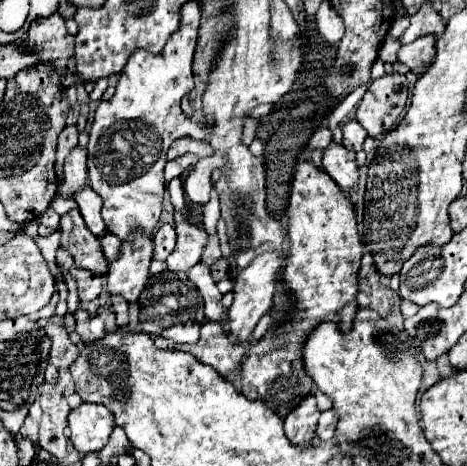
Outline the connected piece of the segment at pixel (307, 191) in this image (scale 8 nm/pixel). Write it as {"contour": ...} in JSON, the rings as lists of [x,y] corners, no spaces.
{"contour":[[[310,160],[296,164],[286,214],[290,250],[282,278],[296,298],[296,314],[292,314],[276,332],[268,332],[262,340],[250,346],[246,360],[238,368],[242,394],[250,400],[262,400],[280,418],[286,418],[304,396],[314,392],[314,382],[302,368],[304,336],[324,320],[340,322],[342,330],[350,330],[358,306],[356,292],[362,258],[362,244],[350,200],[340,186],[336,186],[336,182]]]}

